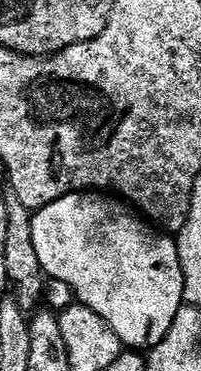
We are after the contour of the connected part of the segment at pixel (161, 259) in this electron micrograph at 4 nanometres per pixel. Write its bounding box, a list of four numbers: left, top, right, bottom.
[32,190,185,350]

